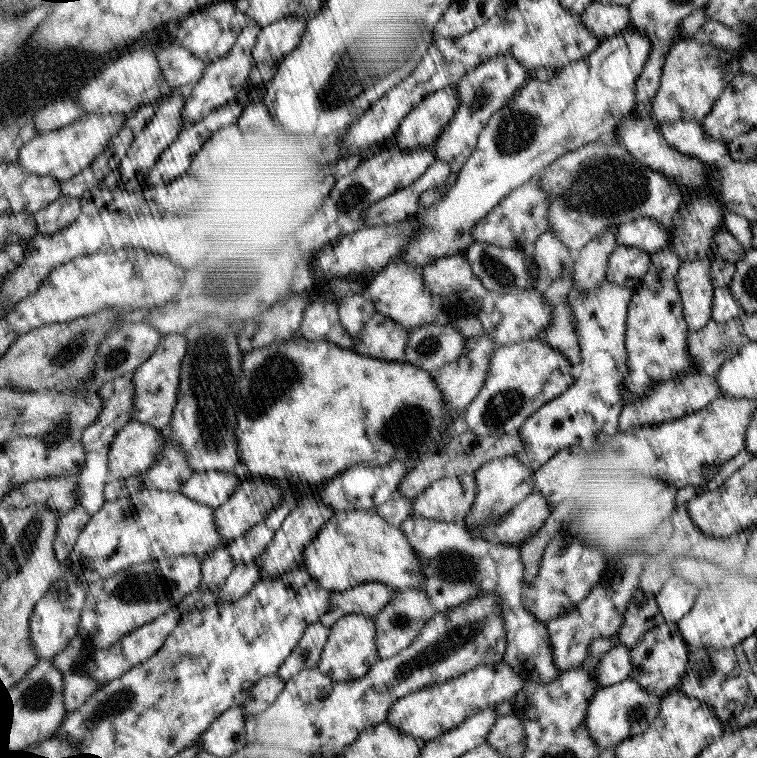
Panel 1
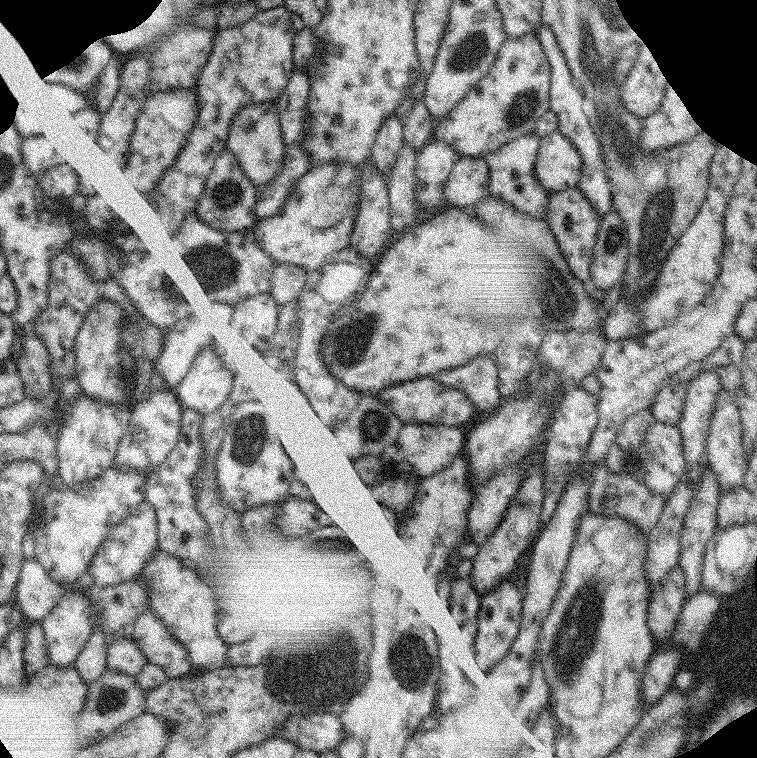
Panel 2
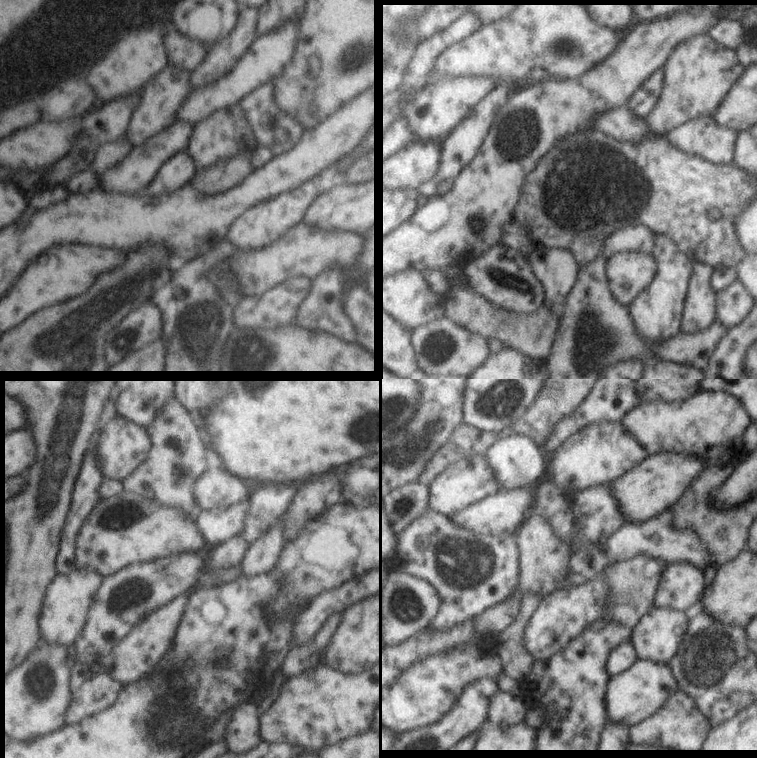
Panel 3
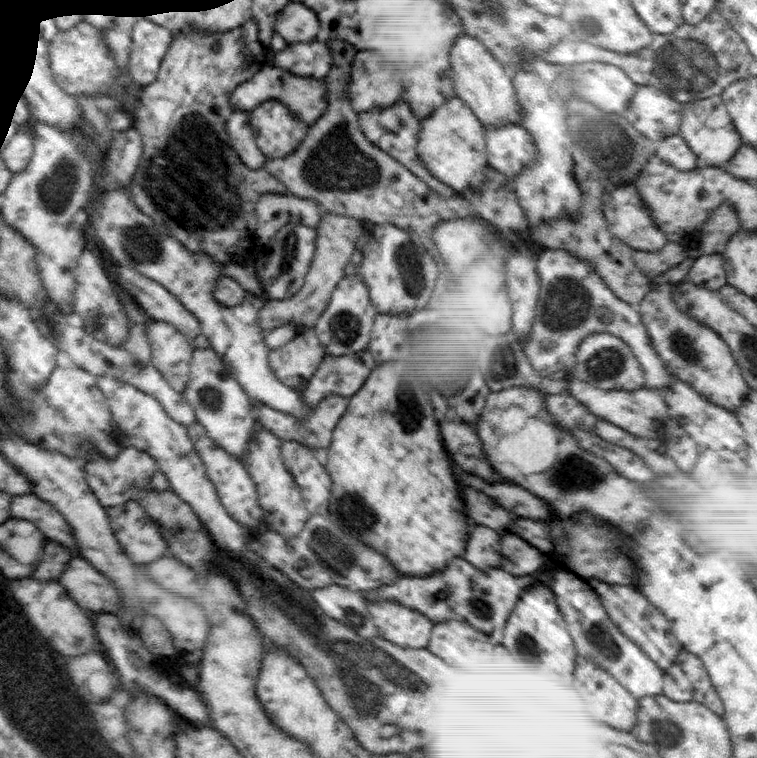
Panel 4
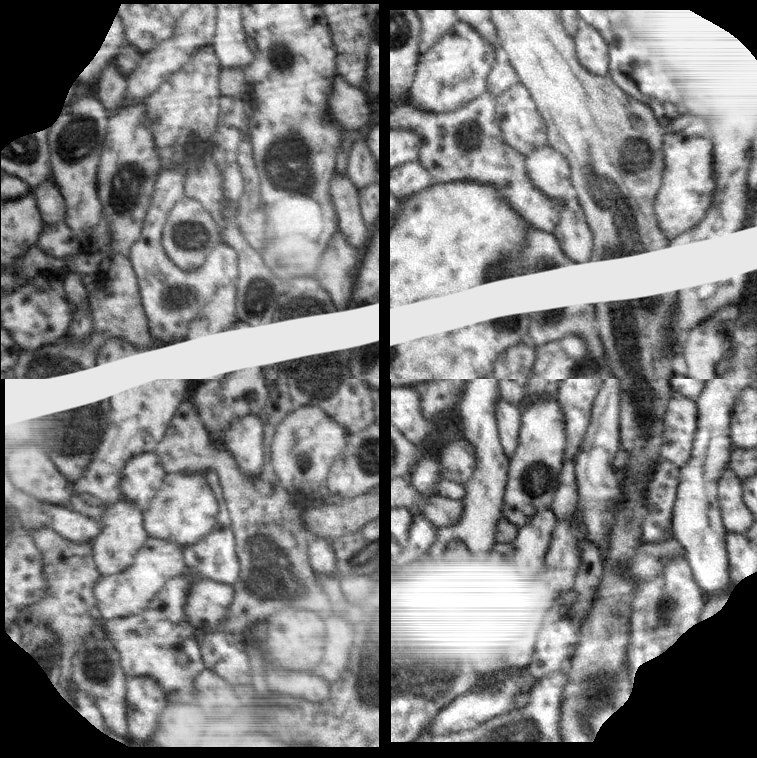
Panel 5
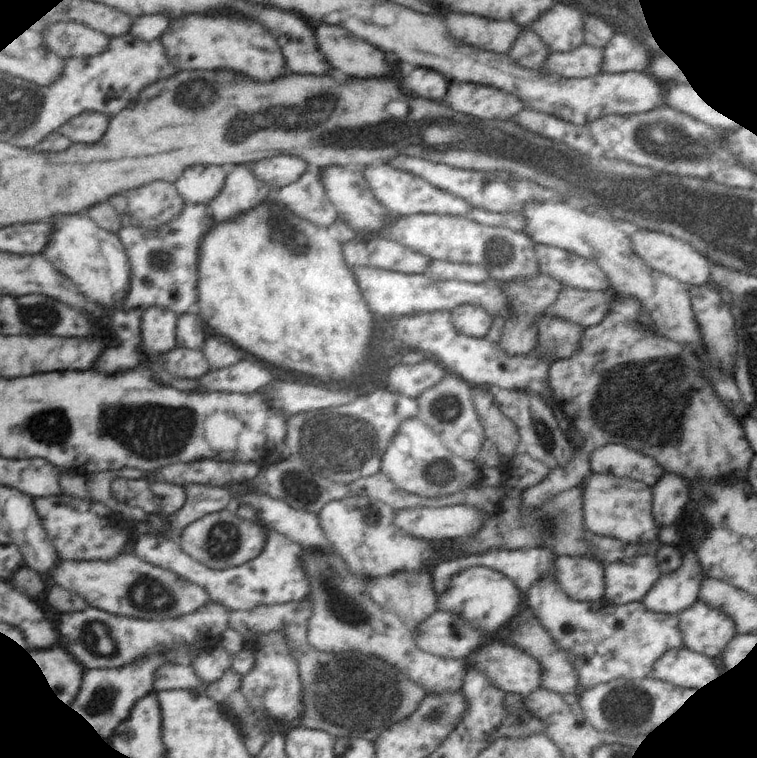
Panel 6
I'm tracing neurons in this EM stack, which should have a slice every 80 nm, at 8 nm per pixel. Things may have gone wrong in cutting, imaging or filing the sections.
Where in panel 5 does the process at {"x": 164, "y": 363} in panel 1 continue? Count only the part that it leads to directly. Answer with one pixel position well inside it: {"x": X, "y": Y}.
{"x": 547, "y": 172}

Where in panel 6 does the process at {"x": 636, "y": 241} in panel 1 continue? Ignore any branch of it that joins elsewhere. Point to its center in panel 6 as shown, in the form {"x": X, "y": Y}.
{"x": 618, "y": 461}

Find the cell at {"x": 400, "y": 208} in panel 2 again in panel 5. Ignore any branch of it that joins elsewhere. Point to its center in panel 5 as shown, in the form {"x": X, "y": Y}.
{"x": 372, "y": 203}

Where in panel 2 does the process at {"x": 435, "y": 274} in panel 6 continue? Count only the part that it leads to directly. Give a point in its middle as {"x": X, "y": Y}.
{"x": 476, "y": 380}

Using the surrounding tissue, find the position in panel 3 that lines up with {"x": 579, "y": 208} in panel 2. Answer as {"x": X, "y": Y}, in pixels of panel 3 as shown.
{"x": 138, "y": 400}

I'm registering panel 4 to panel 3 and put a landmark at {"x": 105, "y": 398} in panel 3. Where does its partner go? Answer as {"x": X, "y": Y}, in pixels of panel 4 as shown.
{"x": 413, "y": 652}

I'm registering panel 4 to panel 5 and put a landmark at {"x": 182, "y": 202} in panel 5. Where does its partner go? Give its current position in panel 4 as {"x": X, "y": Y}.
{"x": 635, "y": 383}

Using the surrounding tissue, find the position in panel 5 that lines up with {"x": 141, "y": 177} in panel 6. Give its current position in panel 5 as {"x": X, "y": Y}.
{"x": 549, "y": 108}

